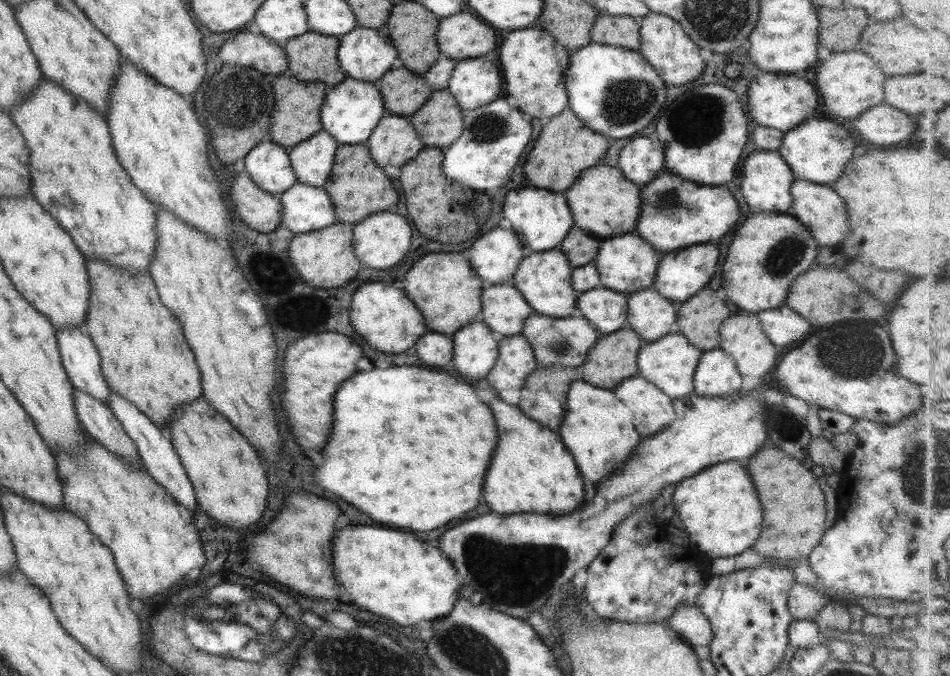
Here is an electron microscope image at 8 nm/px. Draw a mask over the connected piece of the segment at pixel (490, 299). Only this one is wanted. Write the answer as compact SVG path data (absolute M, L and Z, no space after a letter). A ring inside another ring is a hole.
M511 284L491 285L481 294L479 318L491 332L510 337L520 334L523 319L534 310Z

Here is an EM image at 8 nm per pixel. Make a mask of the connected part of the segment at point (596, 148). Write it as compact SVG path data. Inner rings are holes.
M567 106L559 114L543 121L537 140L525 158L523 174L533 186L561 192L575 182L581 170L599 162L607 147L606 137L587 128Z

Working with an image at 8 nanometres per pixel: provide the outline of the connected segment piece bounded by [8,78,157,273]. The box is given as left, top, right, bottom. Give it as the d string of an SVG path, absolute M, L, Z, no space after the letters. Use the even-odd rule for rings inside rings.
M43 78L38 80L32 93L15 103L8 113L14 125L23 130L27 146L31 146L31 194L35 194L35 200L43 206L43 210L57 220L57 225L75 242L74 246L79 248L79 252L85 258L103 258L113 266L147 272L153 248L157 244L156 209L131 182L113 154L106 119L88 102L75 102L72 94Z

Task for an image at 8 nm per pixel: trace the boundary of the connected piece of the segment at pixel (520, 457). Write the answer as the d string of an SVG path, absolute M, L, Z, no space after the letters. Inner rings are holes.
M495 398L489 402L495 418L497 442L483 478L483 498L497 514L551 514L563 516L581 506L585 500L583 483L571 454L563 448L547 427L527 418L516 406Z

